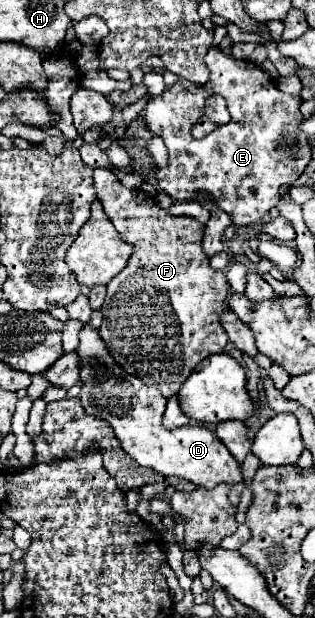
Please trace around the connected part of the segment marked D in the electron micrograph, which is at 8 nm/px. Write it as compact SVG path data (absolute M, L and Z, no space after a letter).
M88 324L80 332L78 354L82 358L80 380L86 382L80 402L86 414L94 414L110 422L124 452L128 452L140 466L148 466L164 476L184 478L196 486L204 486L206 490L214 490L218 484L236 486L244 482L240 462L234 460L226 446L208 428L198 424L174 430L164 428L160 420L168 399L156 386L146 386L140 378L122 370L100 340L98 330Z

